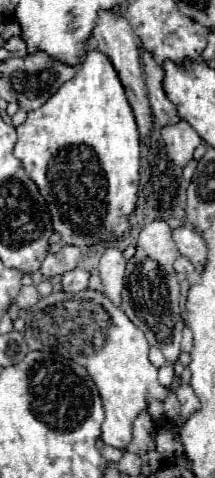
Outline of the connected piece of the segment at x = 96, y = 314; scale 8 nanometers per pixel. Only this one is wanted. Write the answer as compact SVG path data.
M84 290L76 294L54 292L46 298L40 298L30 310L26 310L24 320L26 320L24 340L30 350L48 352L48 346L50 346L52 352L58 352L60 356L66 356L88 370L104 402L106 420L102 424L102 440L114 448L126 448L126 444L132 440L132 422L146 408L148 398L163 402L180 384L178 376L175 376L170 389L159 383L158 370L148 360L148 342L144 340L144 332L140 332L140 328L136 328L132 320L128 320L128 316L122 312L120 306L116 306L108 296L104 296L98 290Z

